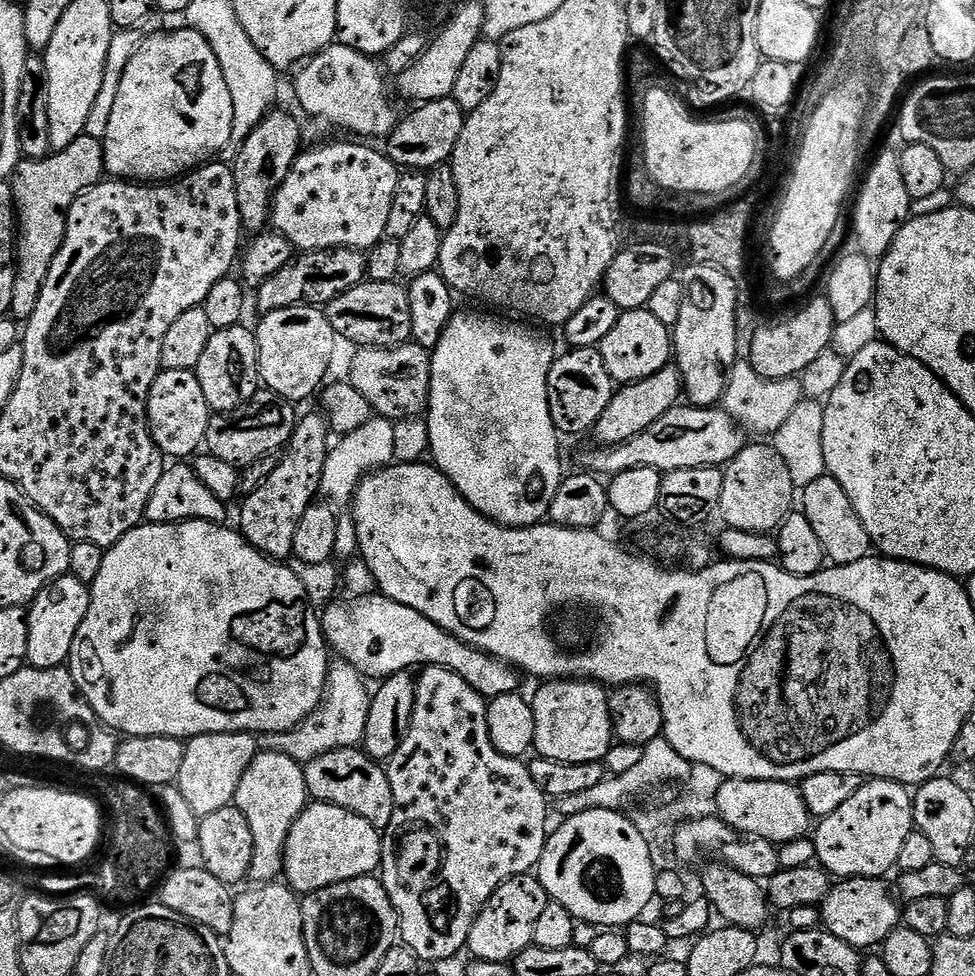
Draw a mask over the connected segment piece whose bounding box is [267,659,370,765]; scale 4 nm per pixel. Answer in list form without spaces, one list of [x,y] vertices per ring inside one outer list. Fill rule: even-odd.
[[[342,659],[333,661],[329,665],[327,686],[320,707],[291,732],[277,732],[269,735],[267,747],[299,760],[301,765],[308,764],[330,750],[357,747],[363,741],[366,730],[370,699],[370,688],[367,686],[369,687],[360,672],[354,670],[349,663]]]

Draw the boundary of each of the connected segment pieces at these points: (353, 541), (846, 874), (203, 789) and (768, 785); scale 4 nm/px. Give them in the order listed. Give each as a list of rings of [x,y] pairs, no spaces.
[[[373,415],[359,430],[339,437],[329,447],[326,466],[322,470],[322,482],[320,491],[327,503],[343,510],[338,515],[338,542],[336,543],[336,556],[342,561],[348,562],[357,555],[358,534],[356,533],[356,520],[352,516],[351,509],[356,491],[365,476],[382,468],[389,467],[394,461],[394,423],[385,416]]]
[[[869,779],[860,787],[858,794],[854,794],[854,798],[849,798],[843,806],[834,810],[834,814],[823,817],[815,825],[819,867],[836,878],[887,877],[887,872],[896,868],[898,853],[906,838],[914,831],[912,797],[913,793],[898,782]]]
[[[227,732],[194,736],[185,743],[178,786],[182,790],[182,798],[186,798],[196,816],[214,814],[214,810],[222,810],[235,801],[242,774],[246,774],[250,762],[256,757],[256,740],[251,732]]]
[[[725,779],[717,792],[714,808],[720,811],[717,812],[719,819],[741,836],[768,840],[777,846],[805,839],[814,824],[799,787],[786,780]]]

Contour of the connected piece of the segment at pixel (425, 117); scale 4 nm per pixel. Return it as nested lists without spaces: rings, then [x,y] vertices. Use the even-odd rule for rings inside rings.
[[[454,99],[435,100],[413,107],[413,112],[399,121],[386,137],[386,155],[393,164],[404,170],[431,170],[447,165],[462,134],[466,113]]]

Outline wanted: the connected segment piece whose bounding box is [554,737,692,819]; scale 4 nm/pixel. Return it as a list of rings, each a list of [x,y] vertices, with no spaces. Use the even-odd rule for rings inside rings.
[[[660,737],[644,746],[644,752],[641,761],[633,767],[632,770],[626,770],[624,774],[618,776],[608,776],[593,789],[589,789],[579,794],[568,795],[566,798],[555,801],[554,810],[561,815],[560,817],[568,819],[577,816],[578,813],[584,813],[586,810],[604,809],[611,812],[621,811],[626,808],[632,800],[638,796],[664,784],[674,782],[683,783],[687,781],[692,770],[692,765],[688,760],[682,758],[667,739]]]

